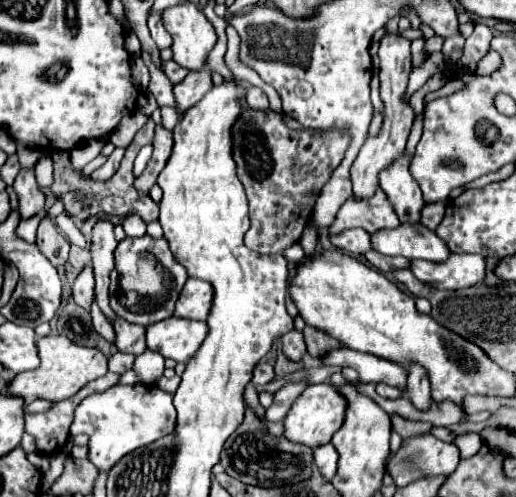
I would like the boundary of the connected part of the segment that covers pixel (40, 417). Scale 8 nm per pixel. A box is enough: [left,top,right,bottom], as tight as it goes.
[25,373,119,457]

